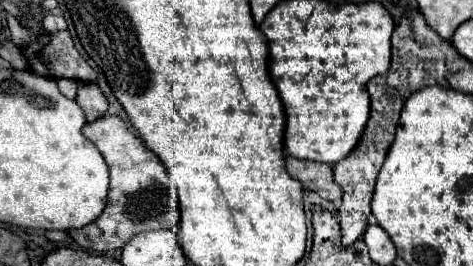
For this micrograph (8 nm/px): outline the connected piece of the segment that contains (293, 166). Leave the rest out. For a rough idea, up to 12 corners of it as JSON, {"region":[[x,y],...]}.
{"region":[[286,157],[286,171],[306,189],[340,201],[332,165]]}

